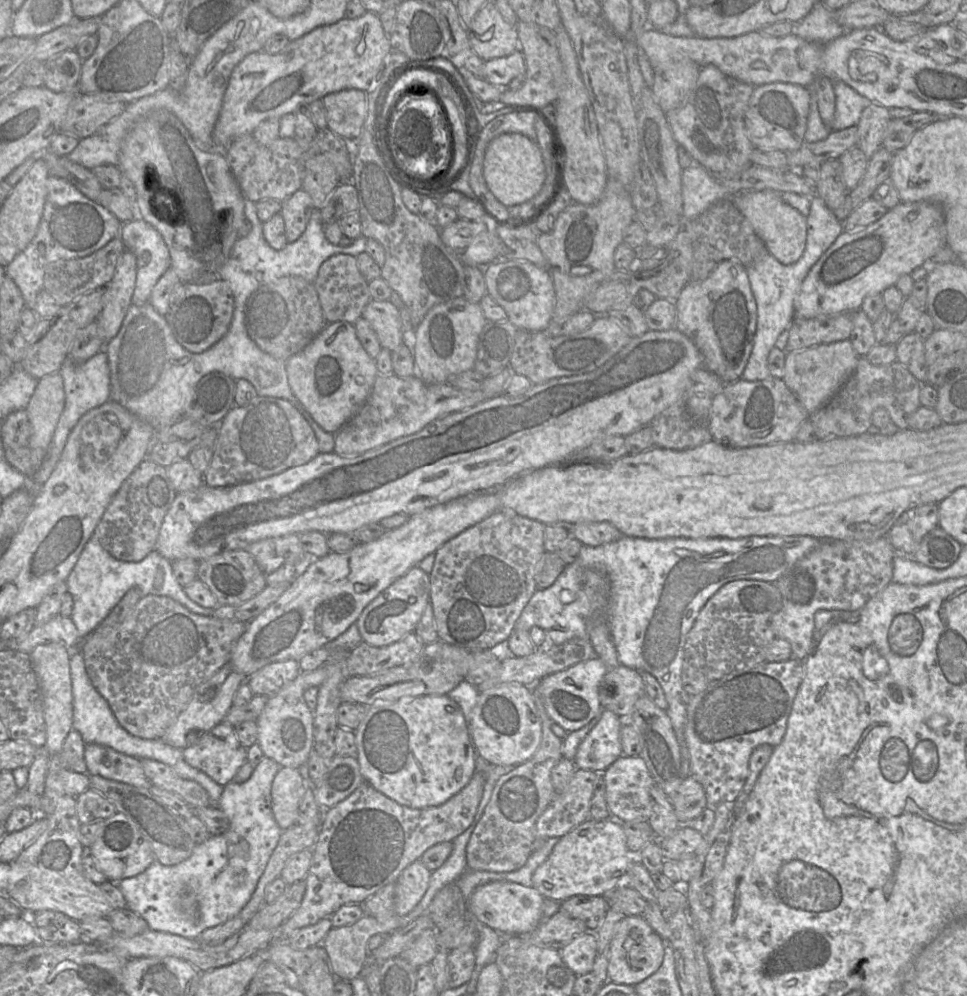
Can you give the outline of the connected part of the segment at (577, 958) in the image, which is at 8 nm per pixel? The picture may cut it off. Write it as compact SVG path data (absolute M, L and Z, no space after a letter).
M591 931L585 932L557 950L565 964L577 976L592 972L597 953L596 935Z

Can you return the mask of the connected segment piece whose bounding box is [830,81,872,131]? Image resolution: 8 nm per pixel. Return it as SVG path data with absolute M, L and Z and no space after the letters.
M833 81L833 89L836 107L833 122L830 125L831 131L856 127L862 111L872 103L842 81Z

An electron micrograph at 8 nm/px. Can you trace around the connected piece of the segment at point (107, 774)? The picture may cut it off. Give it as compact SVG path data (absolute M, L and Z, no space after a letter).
M85 744L84 762L88 775L122 782L137 788L149 789L152 783L146 777L141 760L98 744Z

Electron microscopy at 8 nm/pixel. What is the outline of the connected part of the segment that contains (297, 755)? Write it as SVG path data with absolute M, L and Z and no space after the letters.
M325 667L309 672L300 672L291 683L282 687L269 699L256 720L257 743L263 754L275 760L281 767L298 769L308 761L314 746L314 713L308 708L304 692L310 687L319 687L326 678Z

